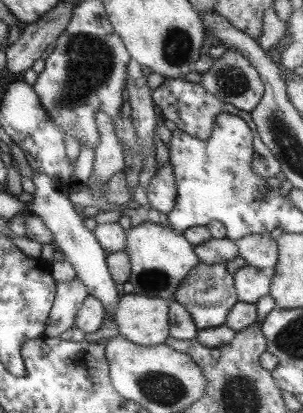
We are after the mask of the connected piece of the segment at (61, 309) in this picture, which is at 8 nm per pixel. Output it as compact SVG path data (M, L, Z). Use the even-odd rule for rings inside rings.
M77 277L67 282L56 281L55 298L46 320L43 336L58 338L62 332L73 328L75 314L87 295L85 285Z

